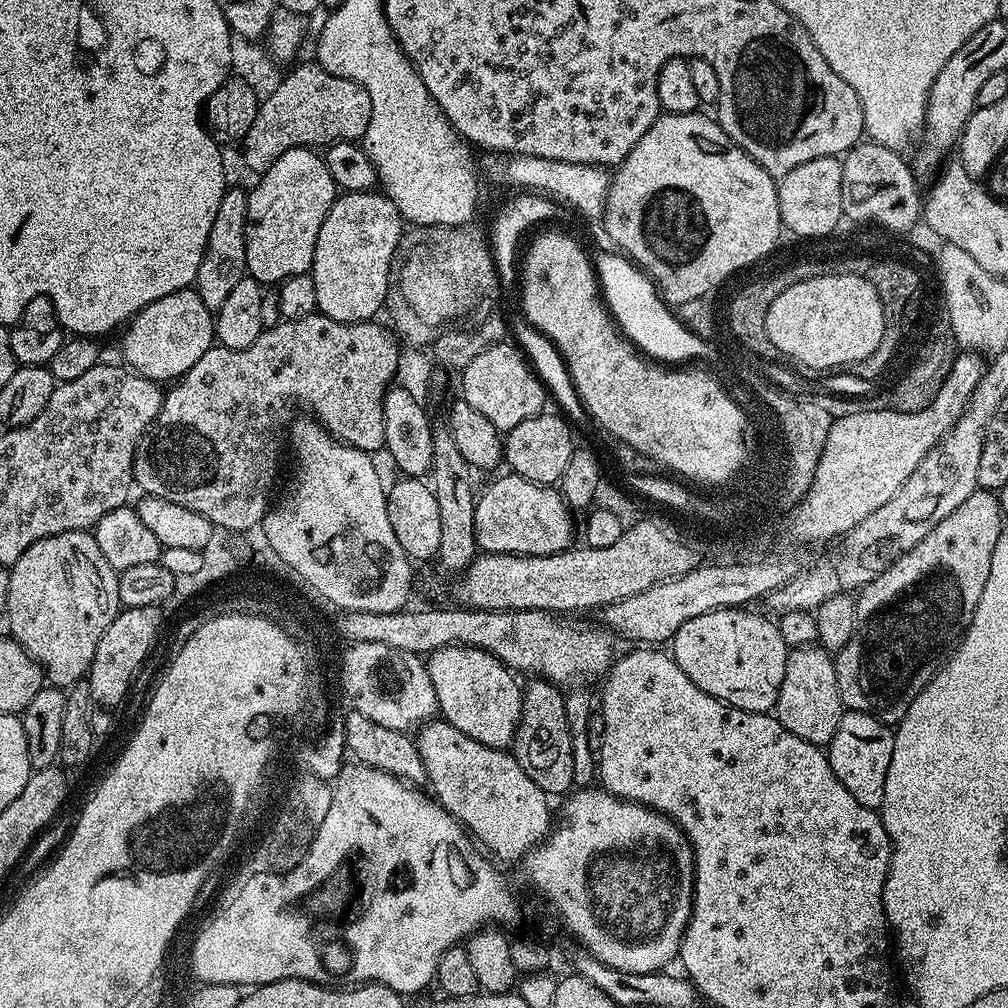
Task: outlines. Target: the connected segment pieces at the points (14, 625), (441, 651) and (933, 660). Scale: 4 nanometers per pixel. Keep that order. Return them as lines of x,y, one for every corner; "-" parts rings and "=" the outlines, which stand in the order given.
91,531
67,532
42,538
30,545
22,558
18,558
18,562
10,565
8,597
3,609
8,615
7,631
11,639
17,640
42,665
49,685
68,690
87,677
94,650
98,650
98,638
106,634
106,626
114,622
121,610
117,569
112,568
110,562
106,562
=
447,644
431,653
426,663
430,682
434,682
439,715
462,730
462,734
474,738
474,742
507,749
516,737
524,701
524,693
521,685
516,685
517,677
512,669
486,650
469,648
466,644
=
977,490
942,522
931,525
910,550
886,570
871,577
856,596
856,632
843,650
835,653
838,694
849,712
865,712
889,726
900,723
913,698
936,677
946,657
959,645
974,618
978,598
990,578
990,558
998,546
1002,517
1000,497
992,490

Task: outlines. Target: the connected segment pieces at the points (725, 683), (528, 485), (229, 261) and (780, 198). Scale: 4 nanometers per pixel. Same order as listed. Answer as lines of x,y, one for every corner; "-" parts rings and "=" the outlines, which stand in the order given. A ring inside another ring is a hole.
743,607
719,608
698,614
698,618
690,618
690,622
682,622
682,626
678,626
678,630
672,635
670,655
678,662
686,678
690,678
694,686
706,690
706,694
747,712
771,713
782,690
782,674
786,674
786,658
790,649
773,621
771,624
766,617
748,611
752,610
=
515,474
507,475
498,477
485,492
481,491
476,497
474,534
476,535
477,549
484,554
508,552
512,556
549,556
555,552
565,551
573,543
573,513
565,504
564,497
555,487
535,484
=
232,186
225,191
222,203
218,206
218,214
214,218
214,226
210,226
210,238
206,238
206,250
202,254
202,266
198,266
198,274
194,290
206,302
206,306
216,313
226,302
230,290
238,286
246,278
246,222
248,221
248,192
243,187
=
834,156
814,158
810,162
802,162
802,166
794,166
785,176
779,177
776,186
776,211
778,220
785,229
789,228
796,236
828,236
844,216
842,210
842,166

